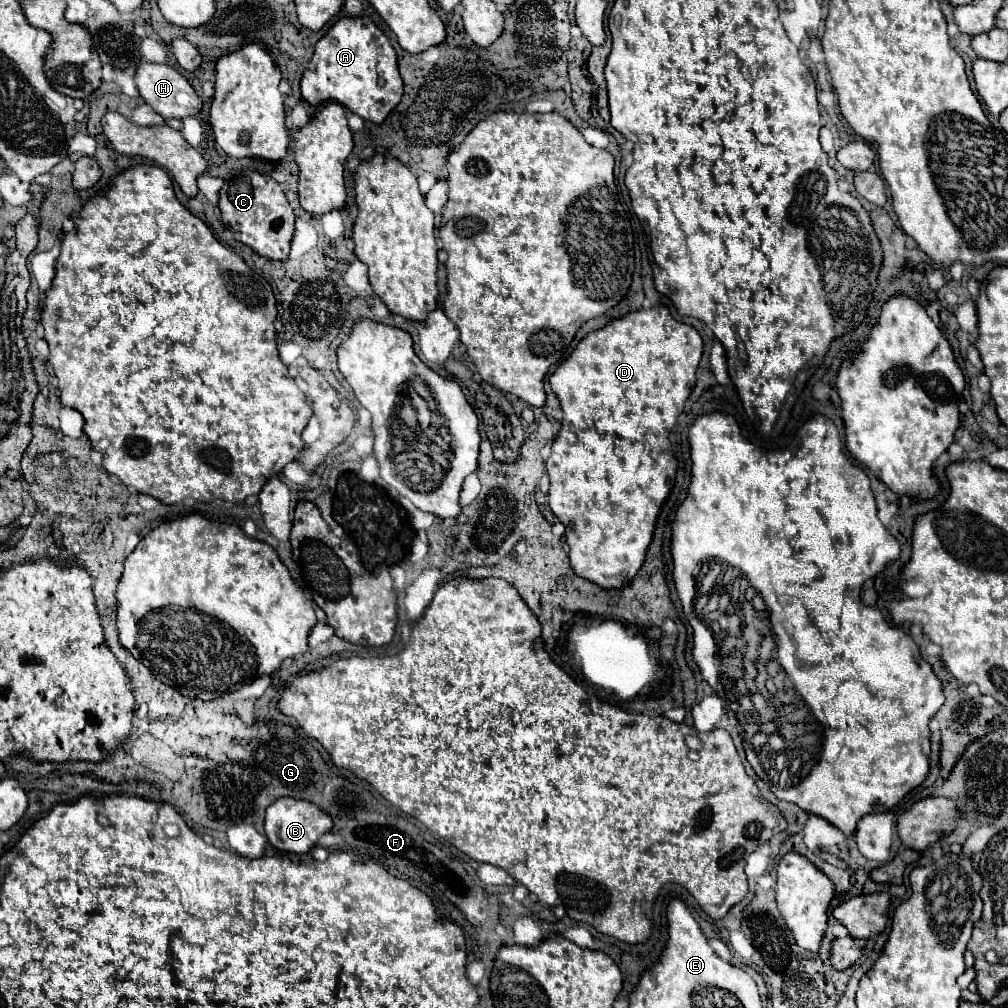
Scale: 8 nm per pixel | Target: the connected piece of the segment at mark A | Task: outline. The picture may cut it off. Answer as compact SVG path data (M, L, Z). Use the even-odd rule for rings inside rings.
M341 18L317 42L315 54L301 80L301 94L311 106L335 102L367 122L381 124L403 96L397 54L371 18Z

